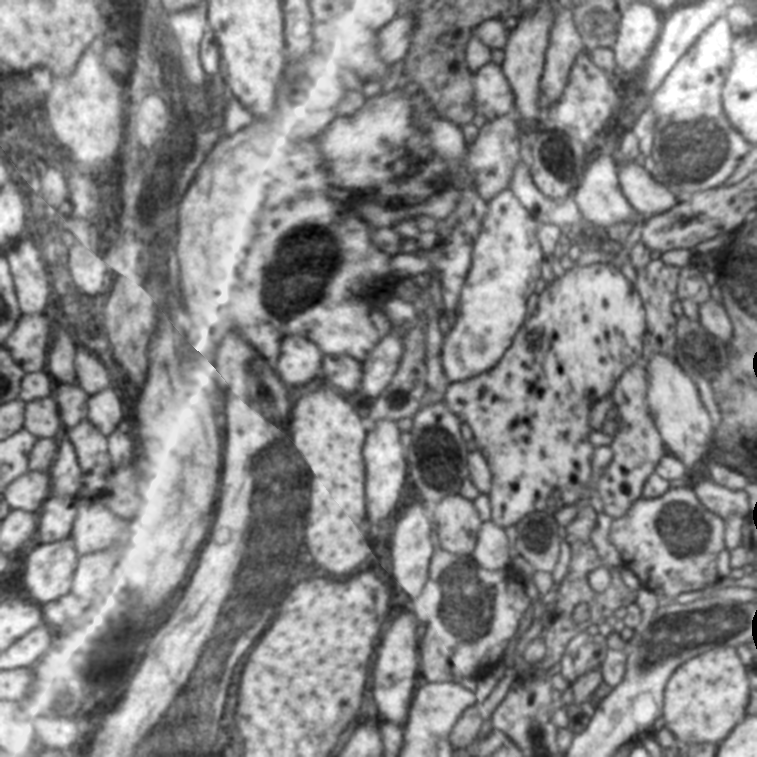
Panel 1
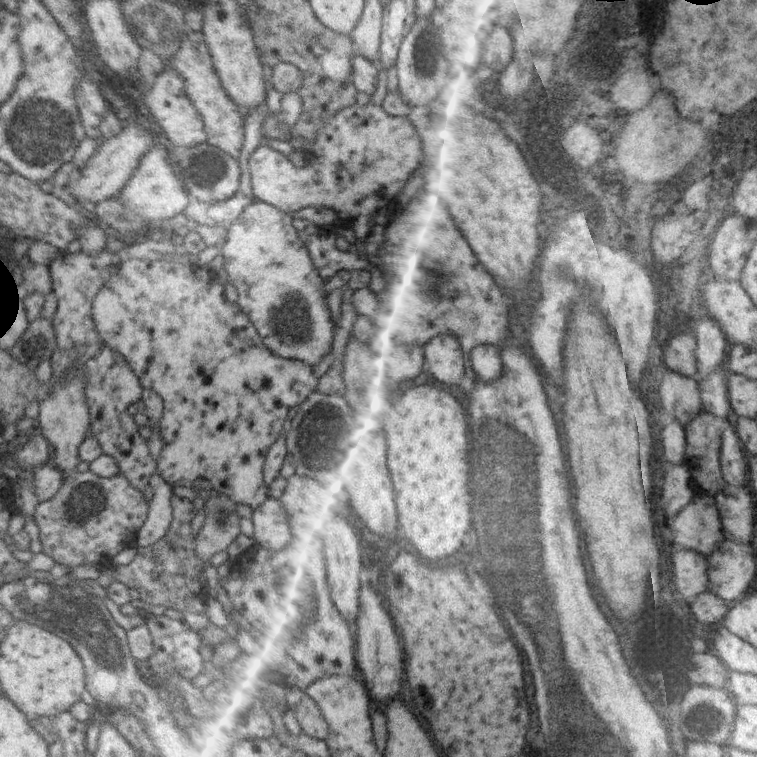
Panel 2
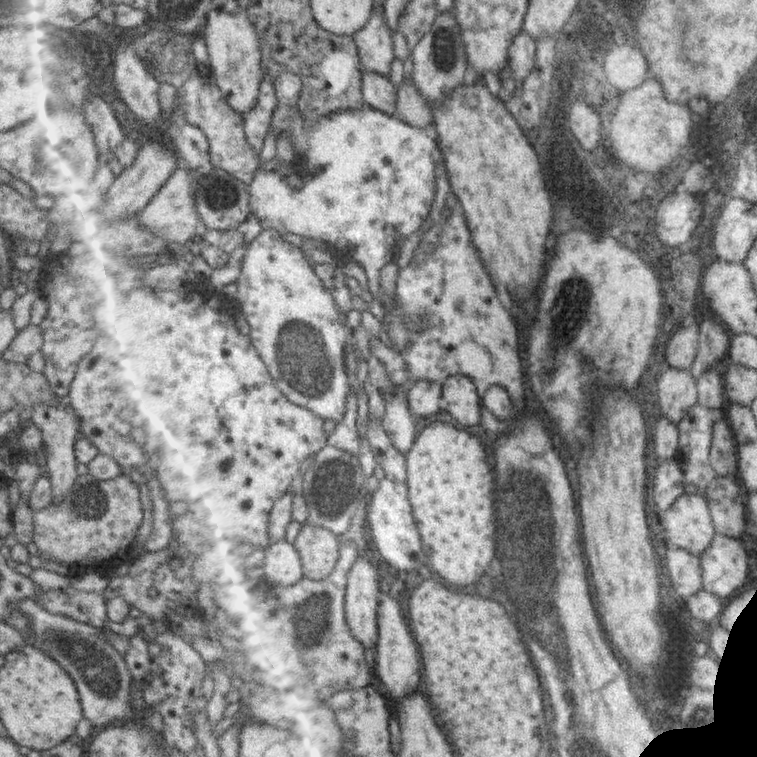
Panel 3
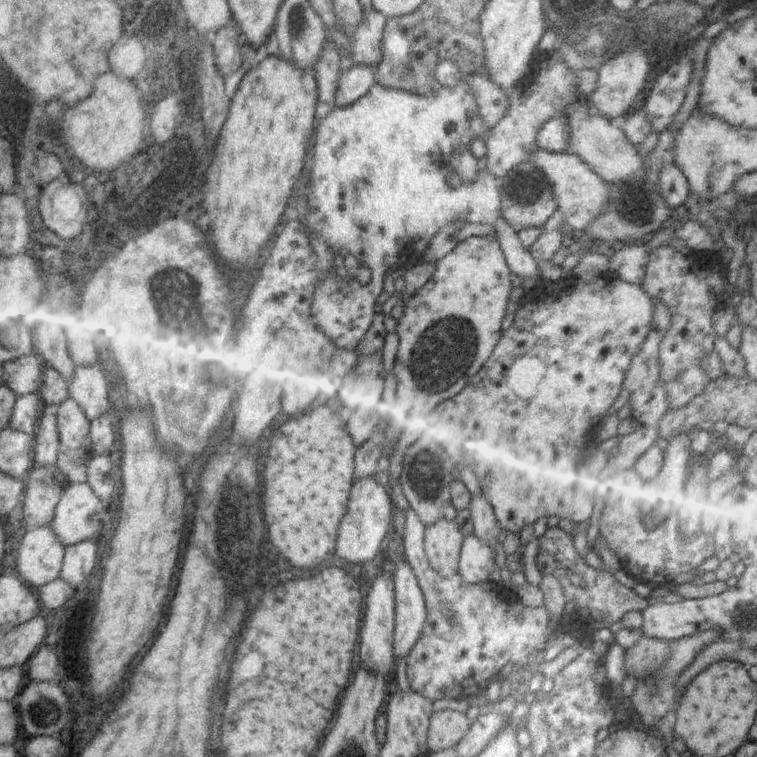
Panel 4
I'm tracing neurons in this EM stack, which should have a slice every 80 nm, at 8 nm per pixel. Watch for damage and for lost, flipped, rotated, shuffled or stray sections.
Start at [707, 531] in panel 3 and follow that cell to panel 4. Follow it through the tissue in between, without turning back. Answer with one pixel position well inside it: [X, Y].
[73, 521]

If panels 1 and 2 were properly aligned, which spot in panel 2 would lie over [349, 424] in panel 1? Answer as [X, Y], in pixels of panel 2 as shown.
[398, 420]

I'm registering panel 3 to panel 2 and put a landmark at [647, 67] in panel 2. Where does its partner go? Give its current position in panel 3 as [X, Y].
[634, 43]

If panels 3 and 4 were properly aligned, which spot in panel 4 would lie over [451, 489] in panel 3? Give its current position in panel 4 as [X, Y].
[311, 475]

